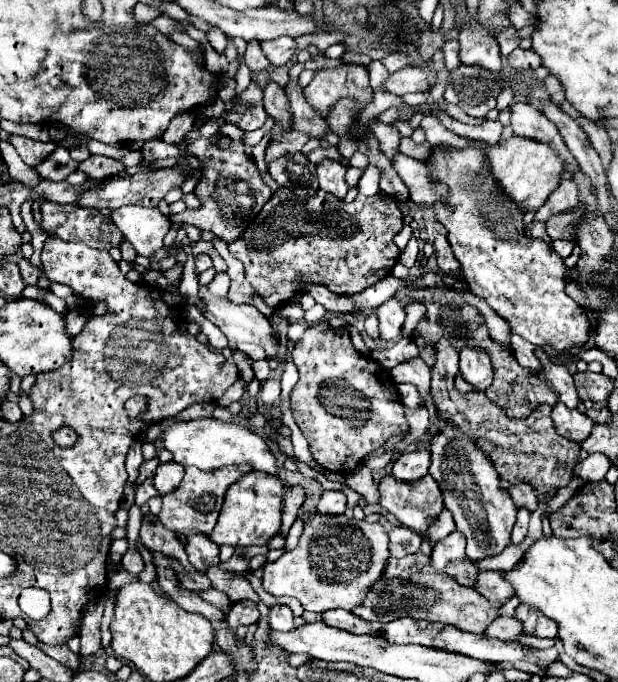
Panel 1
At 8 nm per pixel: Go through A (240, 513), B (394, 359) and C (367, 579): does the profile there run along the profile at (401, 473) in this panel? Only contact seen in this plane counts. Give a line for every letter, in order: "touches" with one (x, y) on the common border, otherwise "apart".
A: apart
B: apart
C: apart

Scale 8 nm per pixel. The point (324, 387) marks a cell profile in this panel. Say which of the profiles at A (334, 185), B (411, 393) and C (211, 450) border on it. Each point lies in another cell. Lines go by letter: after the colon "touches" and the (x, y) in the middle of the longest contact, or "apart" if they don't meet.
A: apart
B: touches (399, 396)
C: apart

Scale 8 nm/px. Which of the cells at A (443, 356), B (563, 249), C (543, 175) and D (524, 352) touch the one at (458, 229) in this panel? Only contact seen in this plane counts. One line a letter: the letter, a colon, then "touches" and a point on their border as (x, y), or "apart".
A: apart
B: touches (556, 251)
C: touches (499, 188)
D: touches (523, 338)

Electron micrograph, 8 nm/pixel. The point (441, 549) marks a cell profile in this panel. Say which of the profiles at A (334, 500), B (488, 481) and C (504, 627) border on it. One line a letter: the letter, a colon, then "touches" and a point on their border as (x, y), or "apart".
A: apart
B: touches (465, 539)
C: apart

